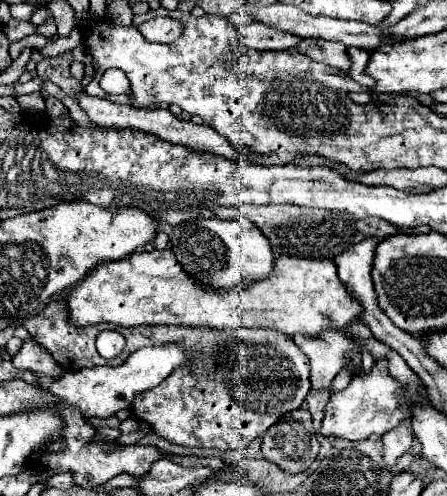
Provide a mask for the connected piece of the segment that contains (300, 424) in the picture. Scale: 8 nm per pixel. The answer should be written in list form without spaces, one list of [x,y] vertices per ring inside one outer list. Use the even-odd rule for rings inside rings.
[[[296,409],[284,415],[262,437],[262,455],[288,473],[306,471],[316,459],[318,449],[320,445],[312,427],[312,417],[304,409]],[[288,431],[292,431],[292,435]]]

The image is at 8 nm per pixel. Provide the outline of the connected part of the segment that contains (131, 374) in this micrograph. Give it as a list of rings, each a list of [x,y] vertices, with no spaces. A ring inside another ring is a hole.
[[[172,343],[172,345],[162,345],[162,347],[144,347],[144,349],[134,351],[126,359],[126,363],[120,367],[92,367],[92,369],[68,371],[66,375],[62,375],[62,379],[56,379],[50,385],[50,393],[78,407],[86,419],[112,417],[116,411],[128,409],[136,393],[154,389],[180,365],[192,365],[192,357],[188,357],[182,345]]]

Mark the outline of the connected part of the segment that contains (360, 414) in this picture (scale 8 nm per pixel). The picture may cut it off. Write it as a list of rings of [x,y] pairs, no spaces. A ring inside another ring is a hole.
[[[378,361],[370,373],[356,375],[344,391],[334,393],[330,397],[330,401],[324,407],[320,433],[326,437],[342,437],[348,441],[362,441],[372,435],[382,437],[386,431],[394,429],[404,419],[412,417],[412,413],[408,413],[406,401],[398,399],[398,393],[402,393],[400,383],[388,375],[384,361]],[[400,403],[404,407],[398,407]]]

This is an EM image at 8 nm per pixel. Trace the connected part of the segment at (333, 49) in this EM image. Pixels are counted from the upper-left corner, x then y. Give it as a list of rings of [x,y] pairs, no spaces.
[[[302,39],[302,45],[298,47],[298,51],[308,55],[314,61],[332,65],[334,69],[338,69],[346,75],[352,69],[352,59],[348,55],[348,47],[344,47],[344,45],[338,45],[338,43],[332,43],[332,41],[320,41],[320,39],[318,41]]]

